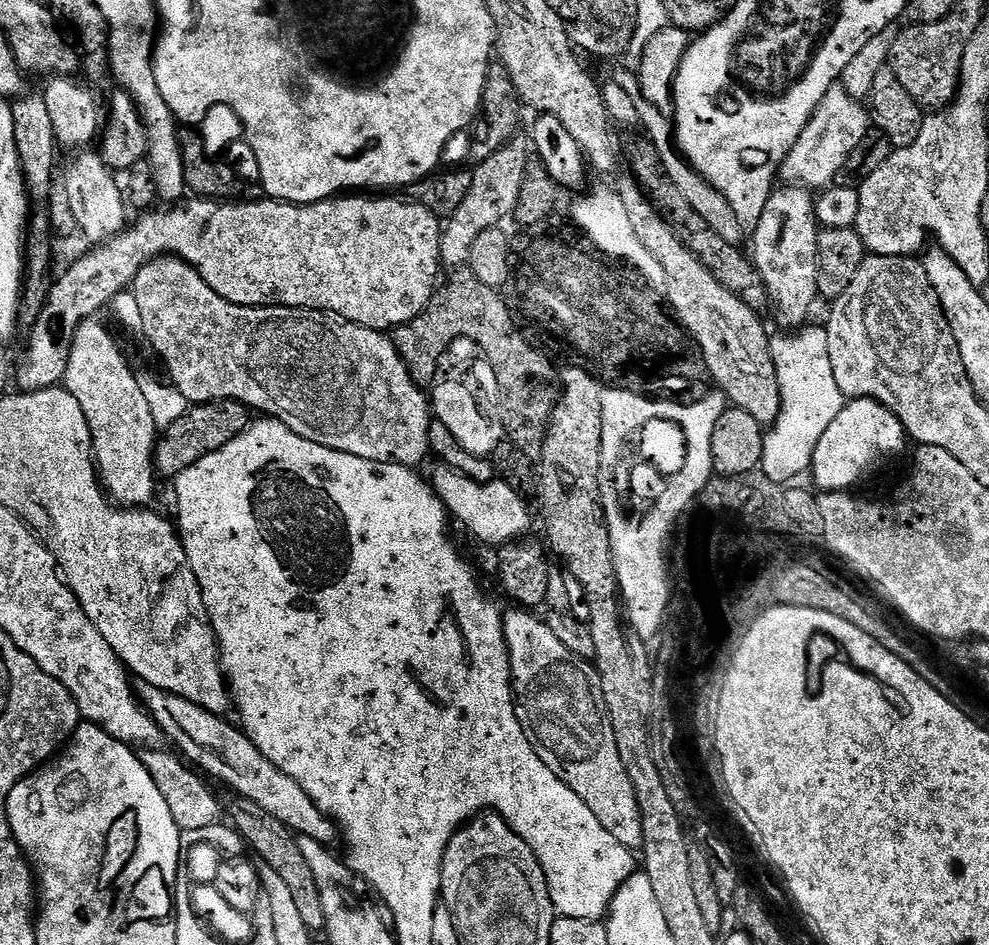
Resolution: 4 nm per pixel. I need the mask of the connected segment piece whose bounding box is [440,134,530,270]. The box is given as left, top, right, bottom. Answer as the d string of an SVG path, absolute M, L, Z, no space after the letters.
M517 134L513 136L510 142L506 142L506 146L494 150L494 154L490 154L490 158L479 161L471 169L470 194L466 194L462 206L458 206L458 210L454 210L454 214L447 217L446 227L440 233L440 262L445 269L455 270L465 267L470 258L470 250L474 247L475 240L482 235L482 230L501 227L505 223L503 220L507 216L509 219L515 213L518 206L518 190L522 190L522 177L526 170L529 155L529 137L524 134Z

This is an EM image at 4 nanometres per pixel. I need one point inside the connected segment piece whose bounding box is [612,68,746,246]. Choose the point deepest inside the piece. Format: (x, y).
(709, 204)

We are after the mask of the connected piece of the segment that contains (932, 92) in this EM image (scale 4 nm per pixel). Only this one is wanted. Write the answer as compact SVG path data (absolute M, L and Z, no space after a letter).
M957 10L950 13L942 22L930 22L929 24L914 24L897 31L896 40L890 46L890 66L894 74L898 74L898 82L906 86L906 94L914 98L921 109L939 110L948 107L960 87L960 67L962 66L962 54L966 43L966 28L964 32L963 11Z

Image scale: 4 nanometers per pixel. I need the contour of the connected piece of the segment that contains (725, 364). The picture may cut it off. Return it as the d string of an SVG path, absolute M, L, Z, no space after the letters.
M625 174L614 191L620 196L622 206L626 206L626 218L630 218L630 226L634 226L634 234L638 234L638 242L646 246L646 250L654 254L658 266L666 274L667 286L670 290L669 301L680 317L689 336L700 347L704 356L704 366L709 377L716 379L719 391L726 397L727 403L734 408L746 410L758 423L771 426L779 416L782 400L779 394L778 374L771 358L770 332L764 329L761 313L756 312L742 298L738 298L674 234L671 226L660 217L658 210L648 197L635 176Z

